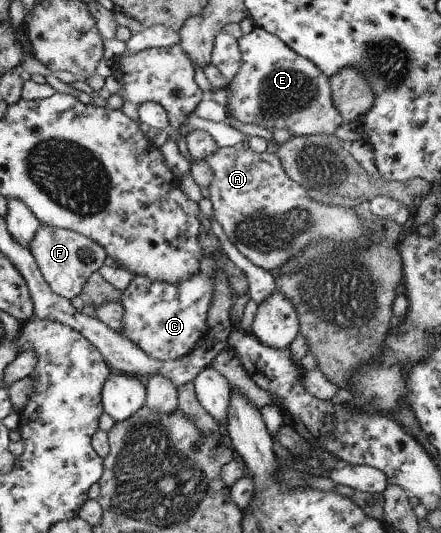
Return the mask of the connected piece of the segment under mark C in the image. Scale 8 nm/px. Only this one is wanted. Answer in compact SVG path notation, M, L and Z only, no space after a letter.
M198 272L178 284L148 280L133 276L128 286L120 291L122 328L118 334L138 346L153 360L176 360L194 350L206 330L206 314L212 300L212 280Z

